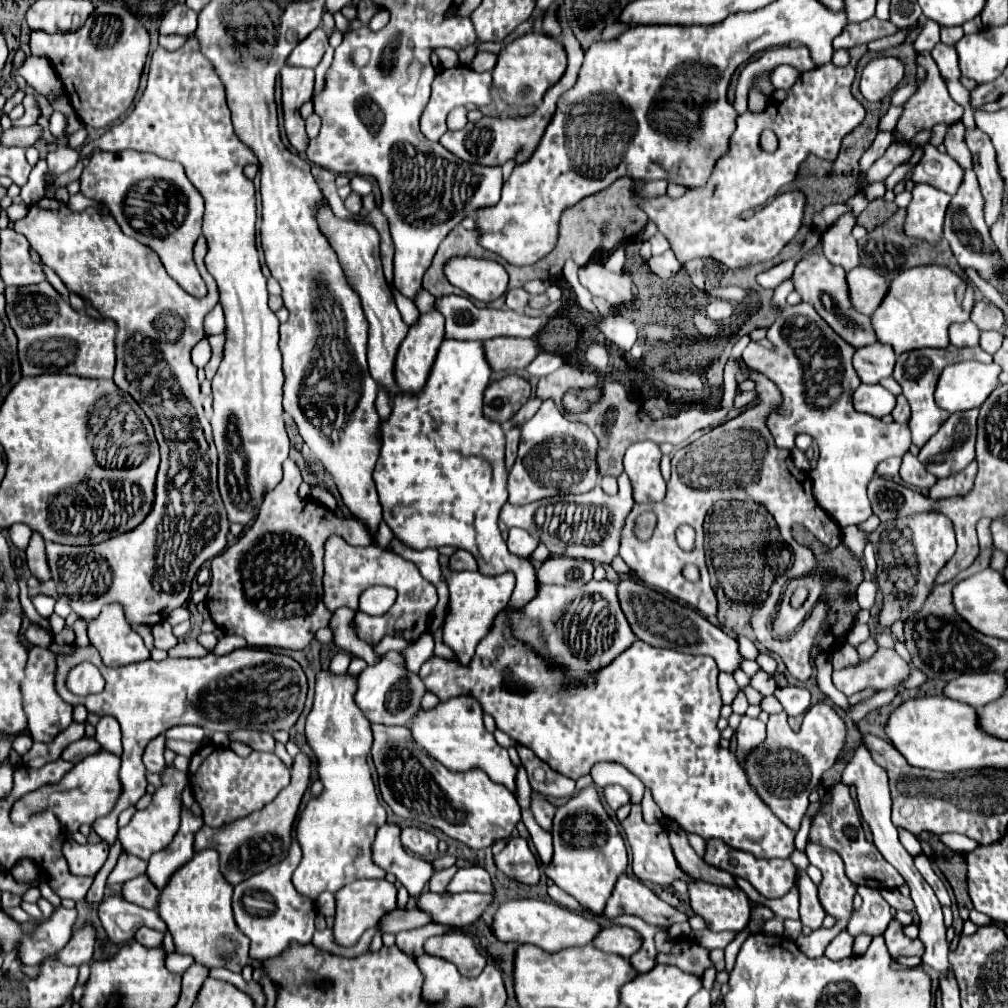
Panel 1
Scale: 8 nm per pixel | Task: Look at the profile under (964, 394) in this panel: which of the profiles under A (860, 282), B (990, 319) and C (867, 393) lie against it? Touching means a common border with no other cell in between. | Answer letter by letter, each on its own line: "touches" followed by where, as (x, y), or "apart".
A: apart
B: apart
C: apart

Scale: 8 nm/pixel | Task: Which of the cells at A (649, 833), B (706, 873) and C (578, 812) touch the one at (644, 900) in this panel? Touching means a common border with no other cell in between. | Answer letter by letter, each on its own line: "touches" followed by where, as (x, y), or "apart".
A: touches (641, 881)
B: apart
C: touches (612, 891)

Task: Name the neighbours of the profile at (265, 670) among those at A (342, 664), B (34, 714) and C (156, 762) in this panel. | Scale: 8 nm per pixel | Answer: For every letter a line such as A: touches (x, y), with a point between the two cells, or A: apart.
A: apart
B: touches (55, 686)
C: touches (145, 748)

